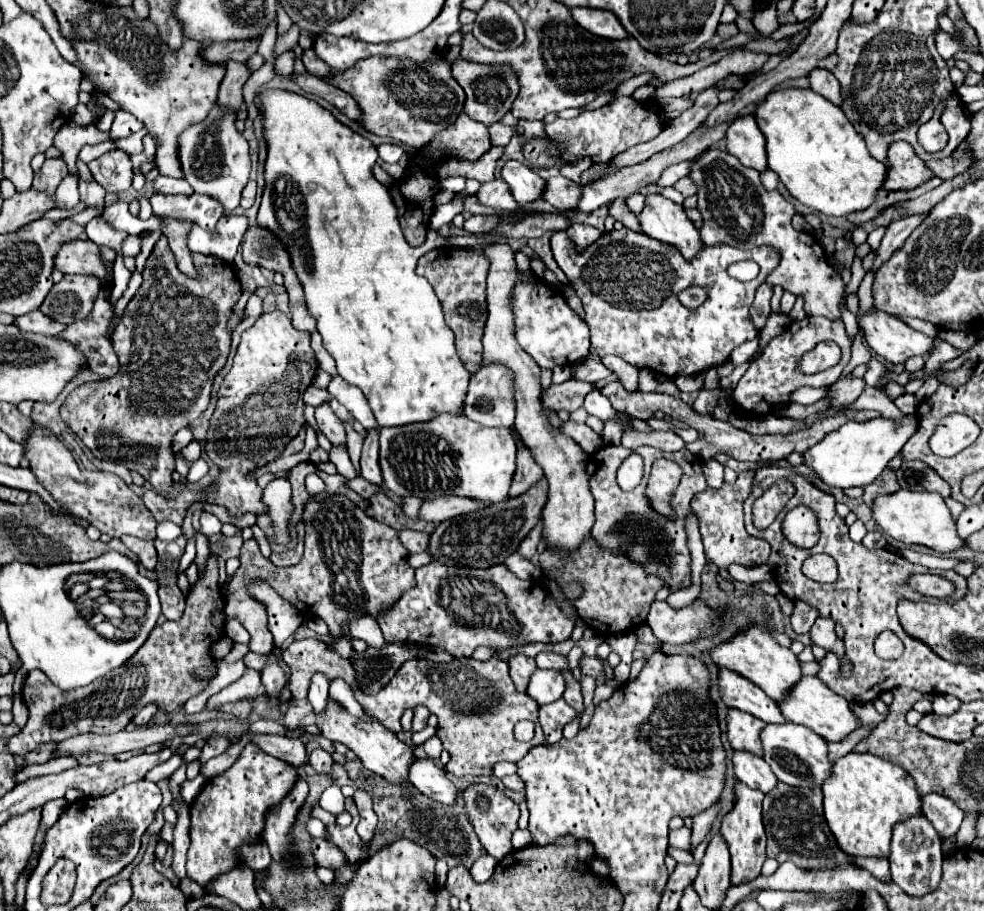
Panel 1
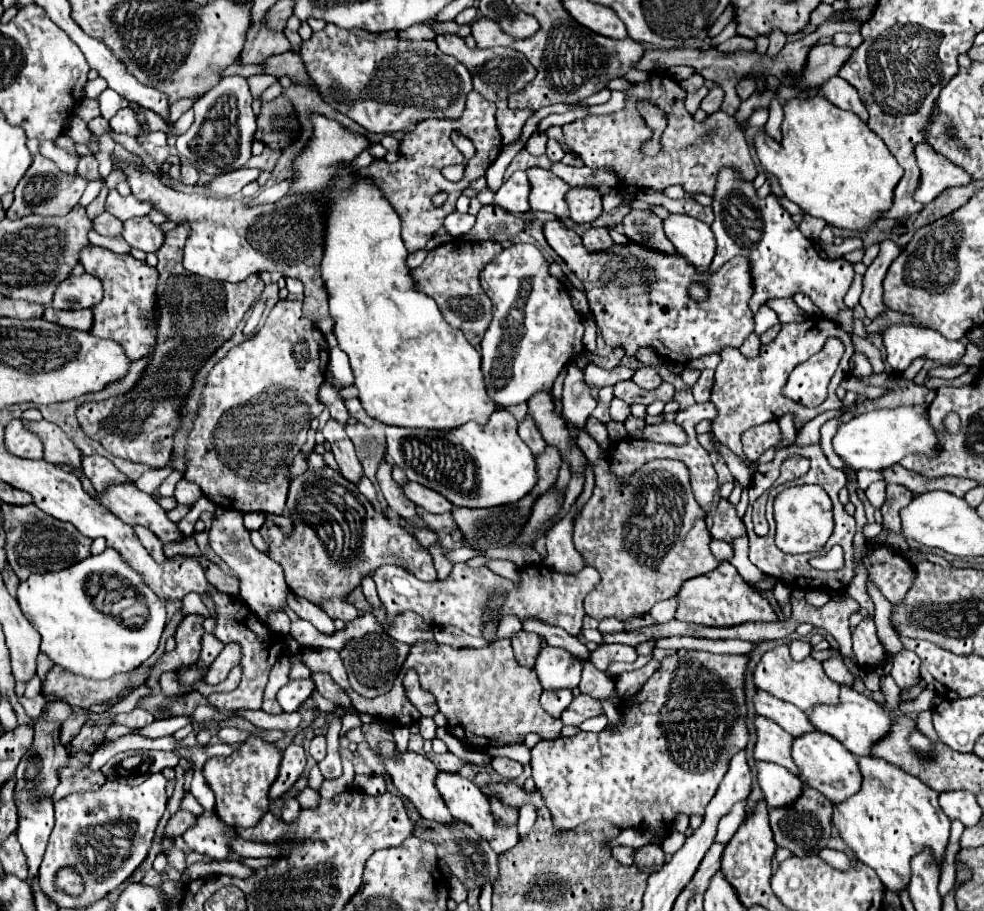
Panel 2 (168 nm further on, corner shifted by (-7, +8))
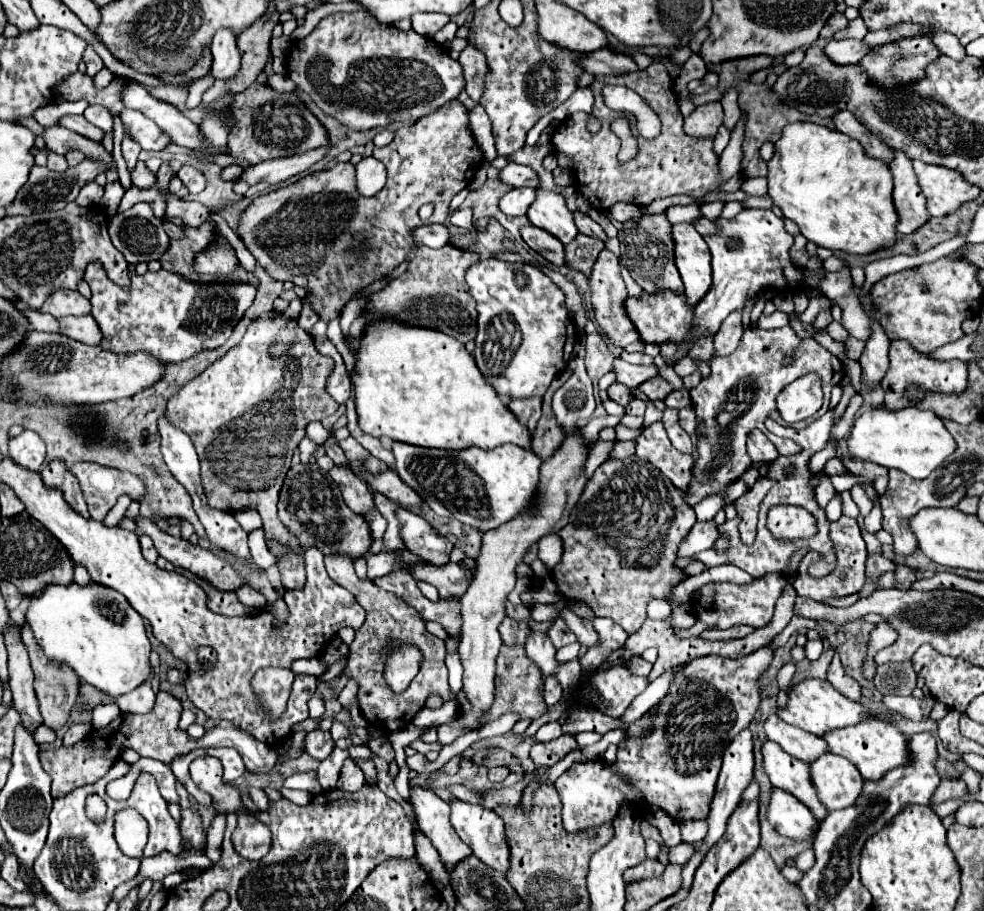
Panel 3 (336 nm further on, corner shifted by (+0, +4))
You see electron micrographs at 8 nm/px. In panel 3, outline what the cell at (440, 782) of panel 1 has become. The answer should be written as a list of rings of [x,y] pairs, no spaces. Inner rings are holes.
[[[449,799],[449,807],[451,807],[451,823],[457,831],[457,835],[461,837],[461,841],[465,845],[471,847],[471,851],[489,867],[497,869],[497,871],[505,871],[509,867],[509,847],[505,841],[505,827],[503,827],[503,819],[491,811],[485,809],[483,805],[471,805],[465,803],[461,799]]]

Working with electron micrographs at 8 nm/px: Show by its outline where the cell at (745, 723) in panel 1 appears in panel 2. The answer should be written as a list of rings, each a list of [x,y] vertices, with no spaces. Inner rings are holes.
[[[756,717],[756,733],[758,733],[758,741],[754,747],[756,761],[782,765],[790,773],[800,777],[800,771],[792,761],[792,735],[782,731],[776,723],[772,723],[766,717]]]

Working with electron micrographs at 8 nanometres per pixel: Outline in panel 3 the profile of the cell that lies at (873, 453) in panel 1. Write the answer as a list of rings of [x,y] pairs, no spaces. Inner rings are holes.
[[[907,407],[899,411],[871,409],[861,413],[847,437],[847,447],[853,459],[871,461],[887,469],[899,469],[913,479],[925,479],[955,451],[955,441],[937,415],[917,407]]]

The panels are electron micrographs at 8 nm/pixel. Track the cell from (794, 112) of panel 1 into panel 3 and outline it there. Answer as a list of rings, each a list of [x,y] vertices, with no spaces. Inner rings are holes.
[[[809,121],[789,123],[783,129],[781,139],[775,143],[775,154],[767,162],[767,167],[769,197],[787,219],[799,225],[801,233],[809,241],[821,247],[865,255],[881,247],[887,247],[887,243],[895,239],[897,215],[891,199],[893,191],[891,167],[887,167],[887,163],[883,163],[881,159],[869,157],[853,137]]]

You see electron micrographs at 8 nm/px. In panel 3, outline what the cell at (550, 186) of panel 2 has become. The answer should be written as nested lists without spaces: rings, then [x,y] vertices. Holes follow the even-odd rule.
[[[537,189],[537,197],[527,209],[527,219],[557,239],[561,239],[565,245],[573,241],[573,237],[579,233],[573,223],[573,213],[567,209],[565,199],[559,193],[551,193],[545,189]]]

